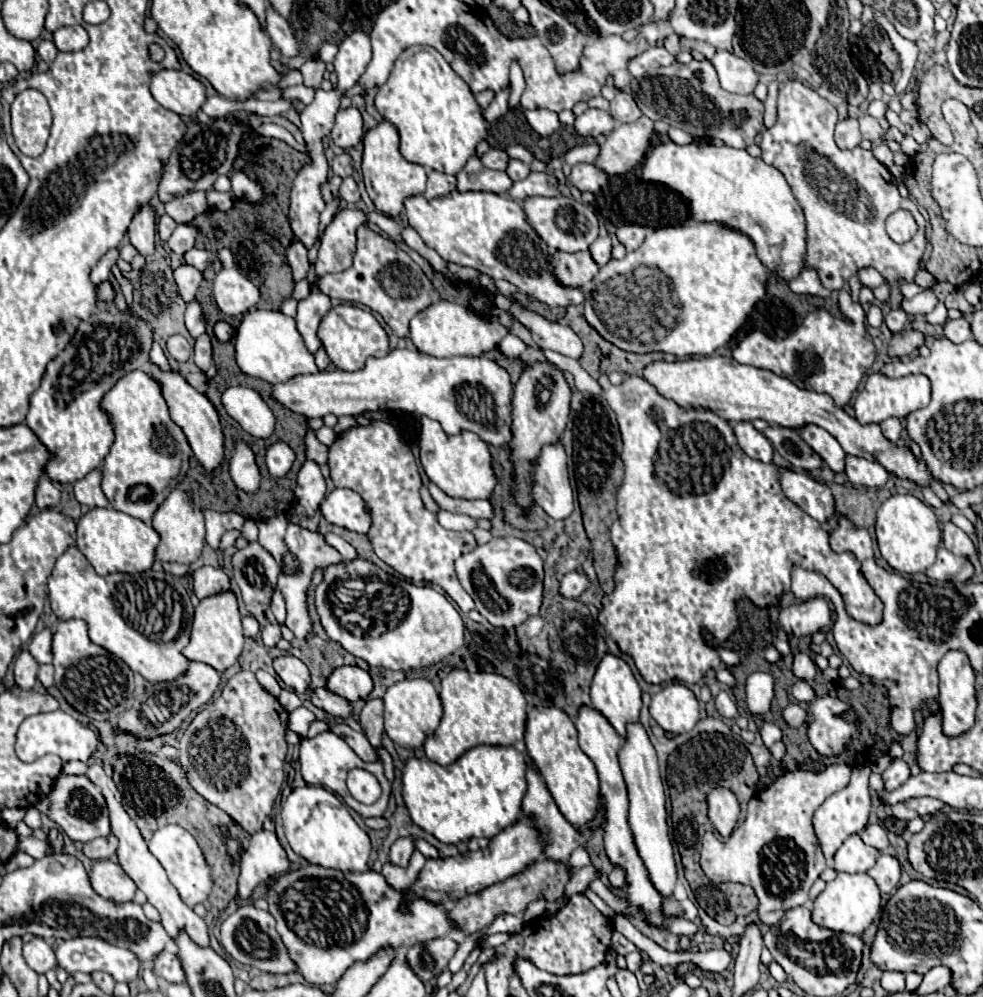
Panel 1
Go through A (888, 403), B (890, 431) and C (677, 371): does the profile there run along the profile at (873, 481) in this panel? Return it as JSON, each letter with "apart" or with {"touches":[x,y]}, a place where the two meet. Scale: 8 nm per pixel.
{"A":"apart","B":"apart","C":{"touches":[872,459]}}

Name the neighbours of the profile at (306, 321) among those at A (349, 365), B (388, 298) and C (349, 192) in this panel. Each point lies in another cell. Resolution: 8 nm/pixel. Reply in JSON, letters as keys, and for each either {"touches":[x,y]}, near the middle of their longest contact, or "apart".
{"A":{"touches":[319,324]},"B":{"touches":[326,295]},"C":"apart"}

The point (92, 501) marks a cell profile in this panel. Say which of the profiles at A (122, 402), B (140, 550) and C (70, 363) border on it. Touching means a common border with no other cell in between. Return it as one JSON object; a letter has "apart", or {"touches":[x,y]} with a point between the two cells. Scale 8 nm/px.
{"A":{"touches":[101,486]},"B":{"touches":[97,507]},"C":{"touches":[85,475]}}

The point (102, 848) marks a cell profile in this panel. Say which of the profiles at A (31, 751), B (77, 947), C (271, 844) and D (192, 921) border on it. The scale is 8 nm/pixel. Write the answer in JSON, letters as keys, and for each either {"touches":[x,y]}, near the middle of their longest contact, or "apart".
{"A":"apart","B":"apart","C":"apart","D":{"touches":[117,843]}}

